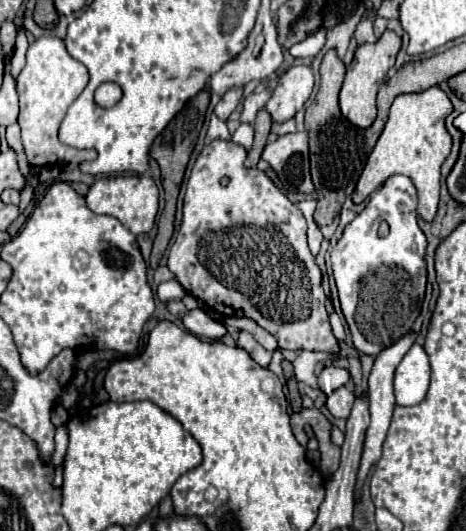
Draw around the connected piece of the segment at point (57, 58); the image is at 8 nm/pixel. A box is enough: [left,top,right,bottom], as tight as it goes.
[17,37,95,167]

